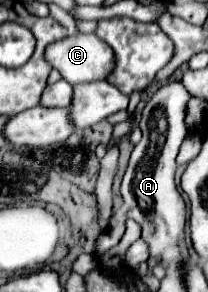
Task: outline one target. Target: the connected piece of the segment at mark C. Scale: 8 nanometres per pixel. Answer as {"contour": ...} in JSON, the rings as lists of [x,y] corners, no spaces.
{"contour":[[[66,35],[50,43],[44,57],[72,85],[104,79],[112,71],[112,49],[96,35]]]}

